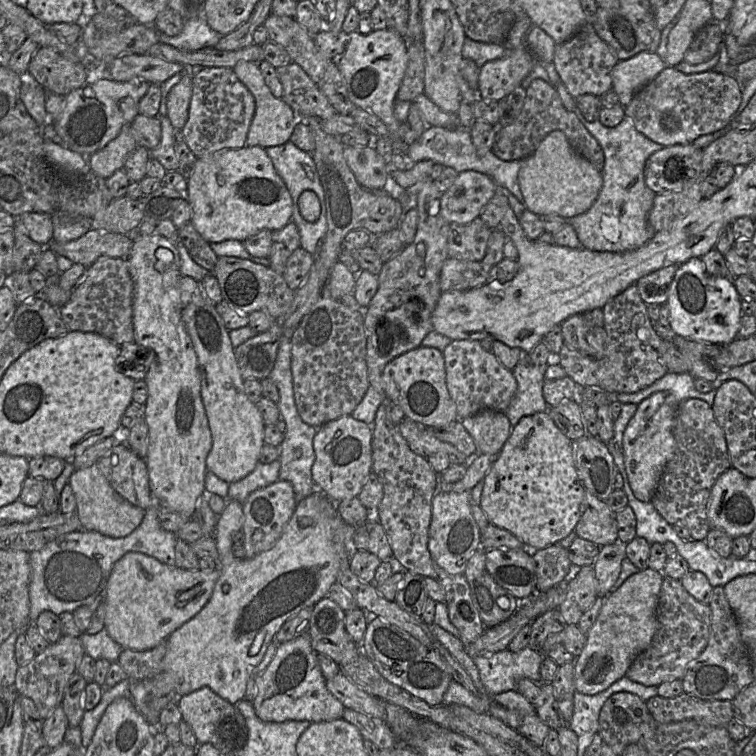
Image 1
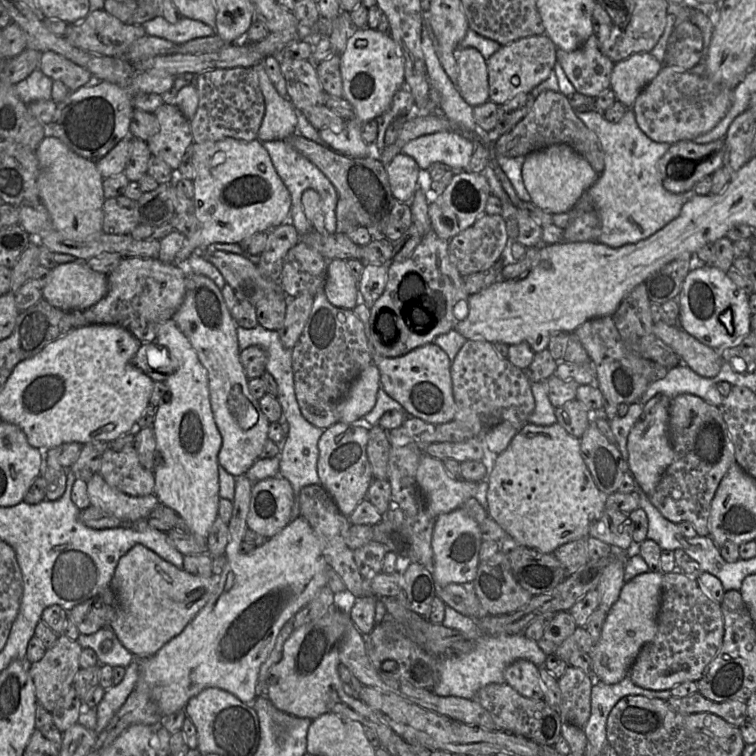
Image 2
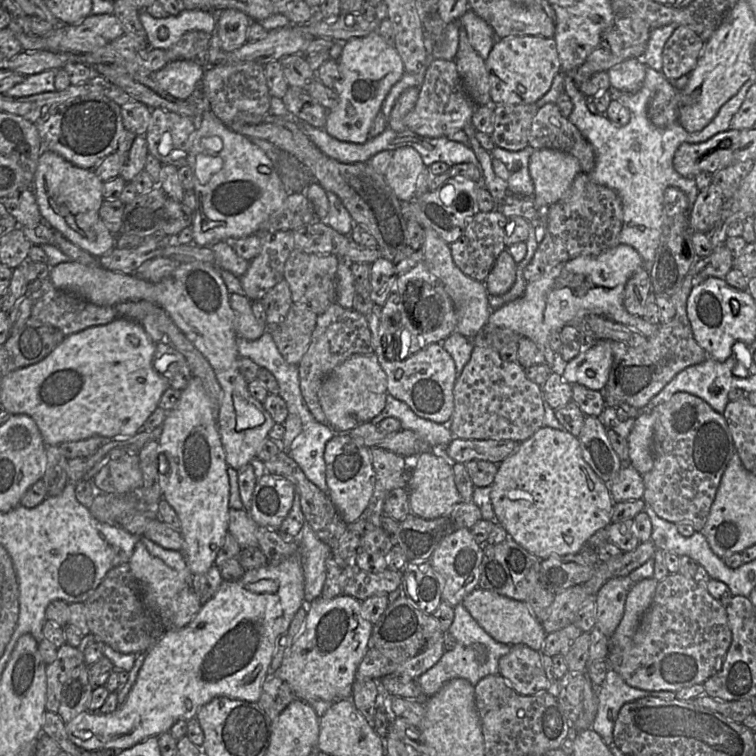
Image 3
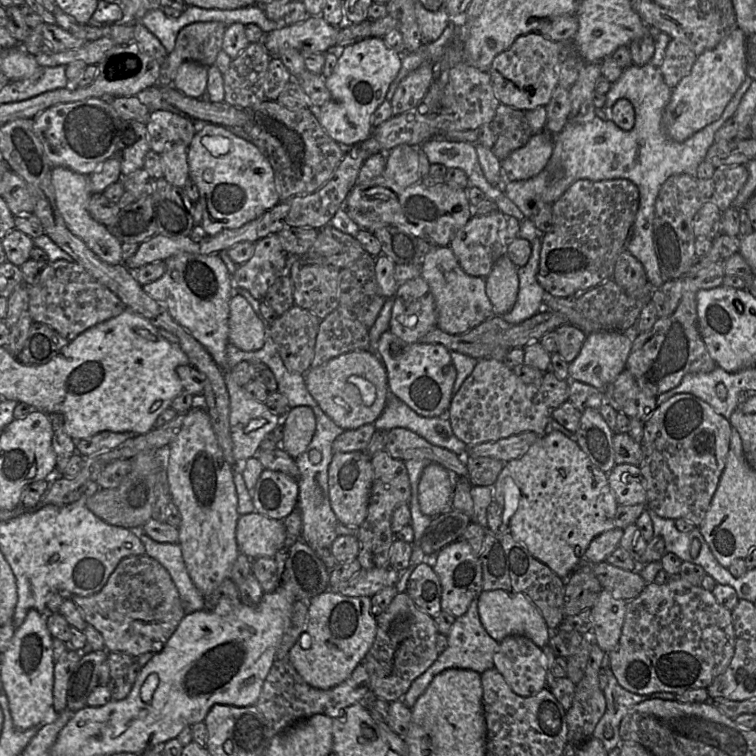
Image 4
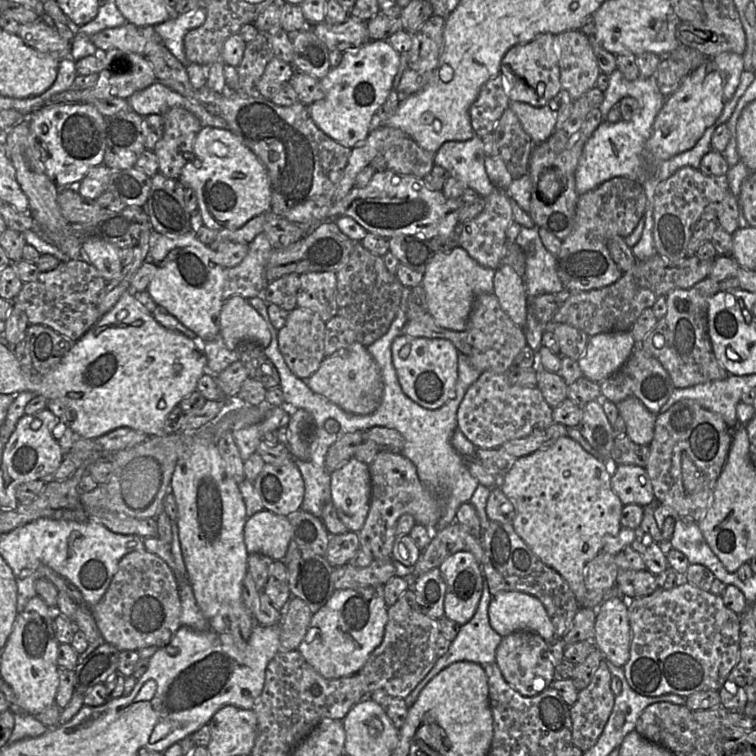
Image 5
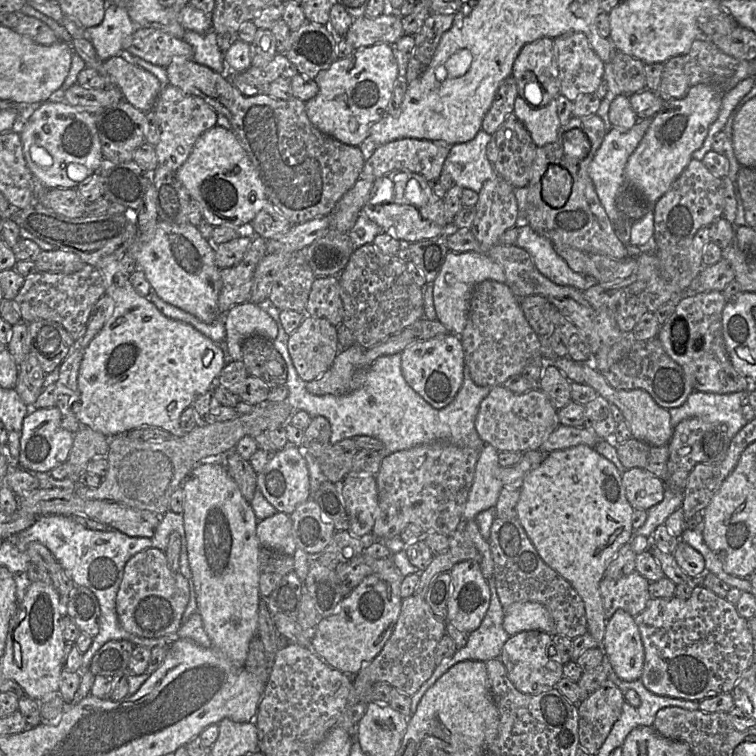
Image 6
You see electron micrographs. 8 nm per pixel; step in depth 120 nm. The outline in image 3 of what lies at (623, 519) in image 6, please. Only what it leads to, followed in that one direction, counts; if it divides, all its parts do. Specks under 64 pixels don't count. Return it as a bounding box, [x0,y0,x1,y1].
[491,426,614,559]

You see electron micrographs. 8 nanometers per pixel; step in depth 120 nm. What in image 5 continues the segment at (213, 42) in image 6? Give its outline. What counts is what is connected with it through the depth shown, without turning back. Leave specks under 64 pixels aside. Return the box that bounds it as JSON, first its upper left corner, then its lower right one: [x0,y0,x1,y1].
[154,6,206,63]

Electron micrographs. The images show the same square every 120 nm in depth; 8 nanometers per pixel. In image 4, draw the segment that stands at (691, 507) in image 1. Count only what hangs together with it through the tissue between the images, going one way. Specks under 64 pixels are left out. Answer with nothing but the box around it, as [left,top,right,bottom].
[639,393,732,527]

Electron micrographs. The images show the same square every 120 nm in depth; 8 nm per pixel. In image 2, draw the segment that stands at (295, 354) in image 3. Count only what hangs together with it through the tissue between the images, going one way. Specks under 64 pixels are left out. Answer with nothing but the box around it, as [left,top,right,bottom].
[277,293,314,350]

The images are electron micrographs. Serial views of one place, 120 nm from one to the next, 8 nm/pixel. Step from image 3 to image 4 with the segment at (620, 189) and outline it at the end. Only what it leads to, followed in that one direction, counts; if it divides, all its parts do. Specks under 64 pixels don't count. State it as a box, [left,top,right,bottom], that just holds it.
[504,63,752,289]

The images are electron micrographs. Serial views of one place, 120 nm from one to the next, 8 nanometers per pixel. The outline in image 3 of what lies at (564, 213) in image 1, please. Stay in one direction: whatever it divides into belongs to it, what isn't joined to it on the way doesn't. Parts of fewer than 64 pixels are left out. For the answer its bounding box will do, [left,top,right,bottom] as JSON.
[529,149,582,211]

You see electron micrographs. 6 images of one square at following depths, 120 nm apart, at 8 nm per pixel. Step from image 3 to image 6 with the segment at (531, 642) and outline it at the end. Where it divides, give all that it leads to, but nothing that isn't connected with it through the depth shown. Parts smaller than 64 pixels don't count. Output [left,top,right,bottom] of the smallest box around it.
[503,602,554,636]

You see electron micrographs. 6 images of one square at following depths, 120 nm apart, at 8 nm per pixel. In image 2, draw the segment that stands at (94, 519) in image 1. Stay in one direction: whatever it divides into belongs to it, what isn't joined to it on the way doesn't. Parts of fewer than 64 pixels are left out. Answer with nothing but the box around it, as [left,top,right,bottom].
[87,473,159,522]

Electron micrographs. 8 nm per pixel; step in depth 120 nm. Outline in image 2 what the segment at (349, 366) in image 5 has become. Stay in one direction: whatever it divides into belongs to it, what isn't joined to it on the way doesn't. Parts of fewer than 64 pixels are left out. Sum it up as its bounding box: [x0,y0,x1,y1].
[338,362,380,424]

